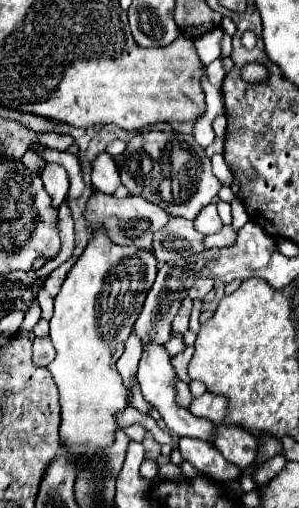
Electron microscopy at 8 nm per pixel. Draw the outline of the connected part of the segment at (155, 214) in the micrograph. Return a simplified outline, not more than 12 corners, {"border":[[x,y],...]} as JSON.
{"border":[[97,191],[87,219],[113,243],[153,249],[171,213],[143,197]]}

